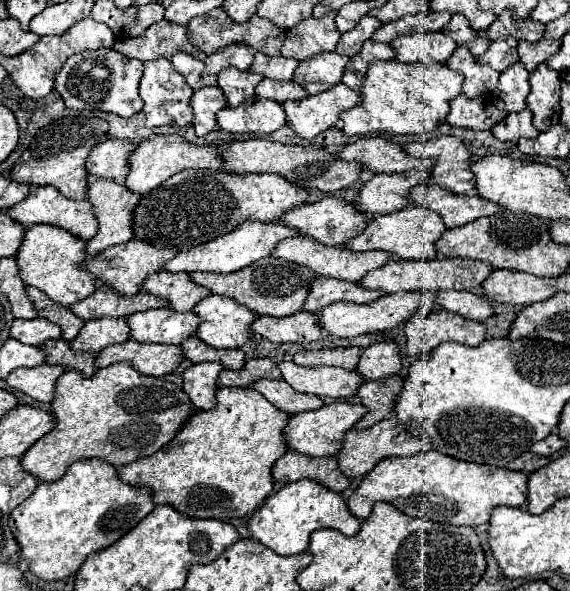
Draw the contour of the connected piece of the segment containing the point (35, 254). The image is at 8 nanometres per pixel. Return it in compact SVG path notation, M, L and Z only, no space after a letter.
M30 226L26 228L24 240L16 252L16 264L18 272L22 276L22 282L28 286L34 286L42 290L50 300L62 304L62 306L72 306L78 300L84 300L94 292L94 276L90 276L84 270L78 270L80 264L84 262L86 242L72 236L70 232L56 228L56 226Z

